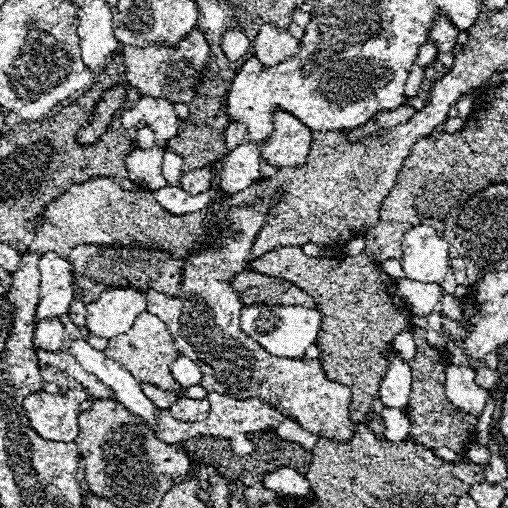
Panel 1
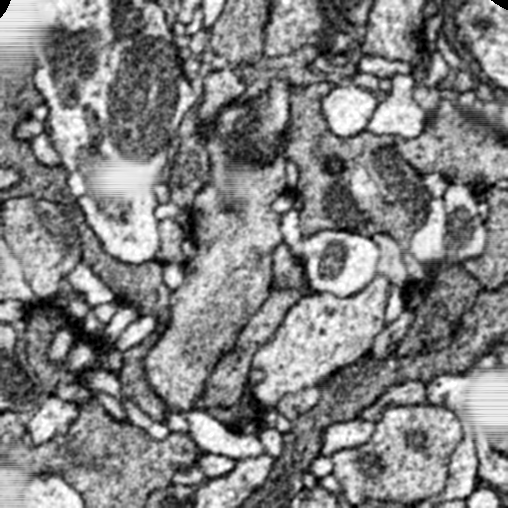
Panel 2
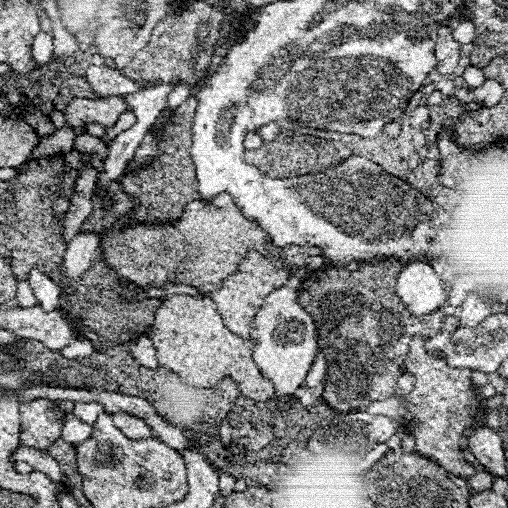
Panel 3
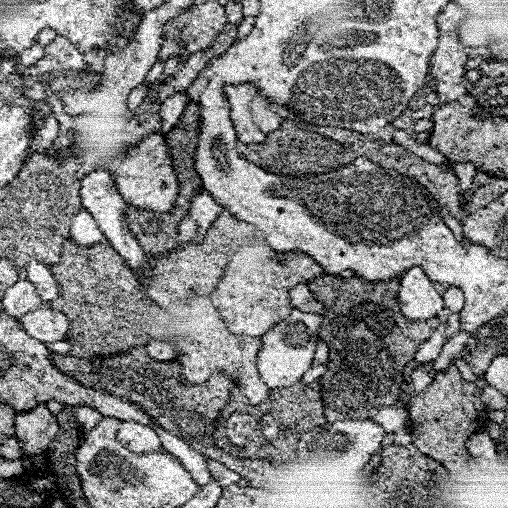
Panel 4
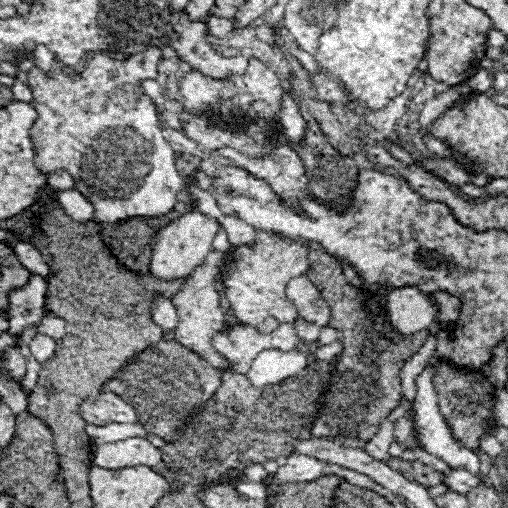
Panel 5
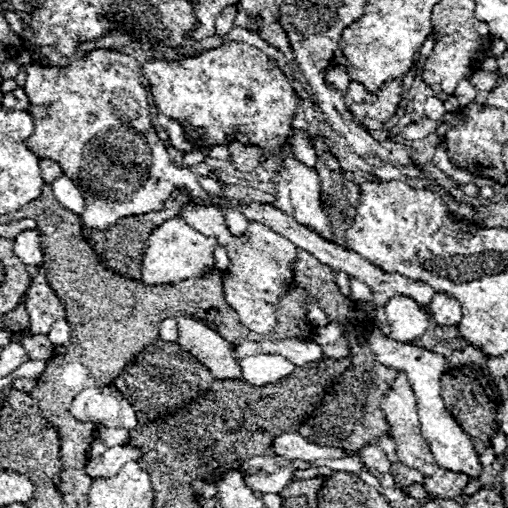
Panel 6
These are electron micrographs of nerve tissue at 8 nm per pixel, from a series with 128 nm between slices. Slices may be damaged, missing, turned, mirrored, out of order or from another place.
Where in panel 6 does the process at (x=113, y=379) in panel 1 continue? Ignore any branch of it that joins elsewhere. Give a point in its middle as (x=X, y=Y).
(x=65, y=191)

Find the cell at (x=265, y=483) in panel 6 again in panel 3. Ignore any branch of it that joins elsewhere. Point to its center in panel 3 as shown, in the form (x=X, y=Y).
(x=340, y=446)

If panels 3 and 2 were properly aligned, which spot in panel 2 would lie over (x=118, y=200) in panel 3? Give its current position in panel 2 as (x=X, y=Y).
(x=148, y=355)

